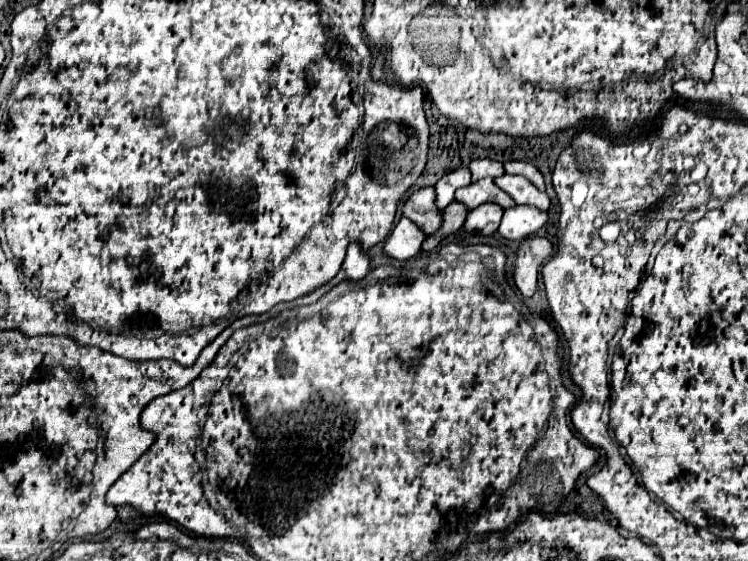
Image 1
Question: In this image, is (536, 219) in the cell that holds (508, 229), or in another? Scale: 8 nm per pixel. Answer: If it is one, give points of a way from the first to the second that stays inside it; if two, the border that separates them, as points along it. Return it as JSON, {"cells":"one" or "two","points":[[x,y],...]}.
{"cells":"one","points":[[522,215]]}

